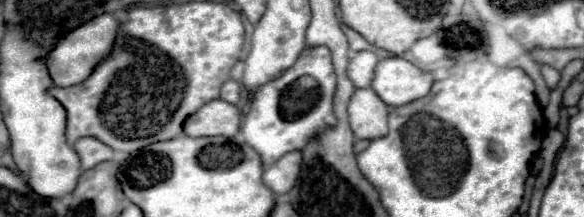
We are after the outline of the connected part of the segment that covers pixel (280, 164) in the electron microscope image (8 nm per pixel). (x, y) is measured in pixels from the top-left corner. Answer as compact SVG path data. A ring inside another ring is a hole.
M289 152L289 154L281 156L273 166L265 168L263 182L273 190L275 196L287 194L297 182L299 168L301 168L299 152Z

